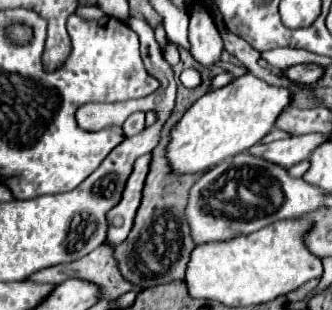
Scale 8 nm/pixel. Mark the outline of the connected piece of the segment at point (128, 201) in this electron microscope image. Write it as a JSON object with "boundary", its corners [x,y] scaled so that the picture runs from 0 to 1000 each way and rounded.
{"boundary":[[[440,494],[410,513],[404,552],[380,590],[373,623],[367,623],[367,648],[325,687],[325,713],[331,713],[325,784],[355,790],[386,765],[404,700],[410,700],[410,681],[422,668],[428,603],[434,603],[434,577],[446,565],[446,545],[452,545],[452,519],[458,519],[458,494]]]}

